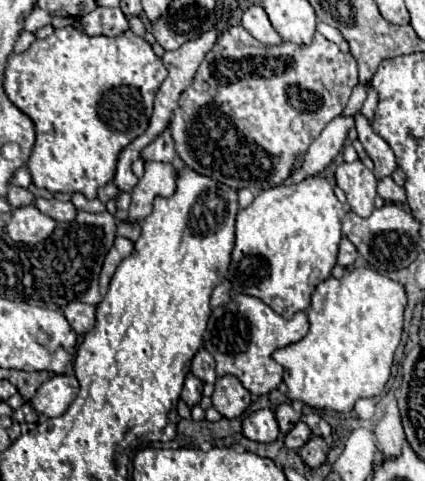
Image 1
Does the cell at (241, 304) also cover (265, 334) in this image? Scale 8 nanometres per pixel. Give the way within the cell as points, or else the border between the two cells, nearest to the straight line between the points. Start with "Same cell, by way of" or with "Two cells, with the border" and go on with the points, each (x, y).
Same cell, by way of (257, 315)

